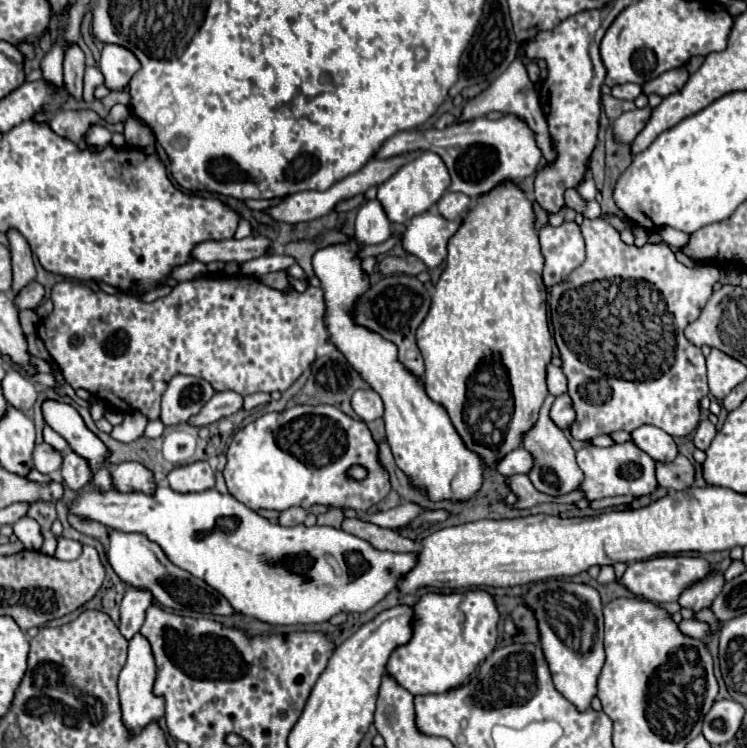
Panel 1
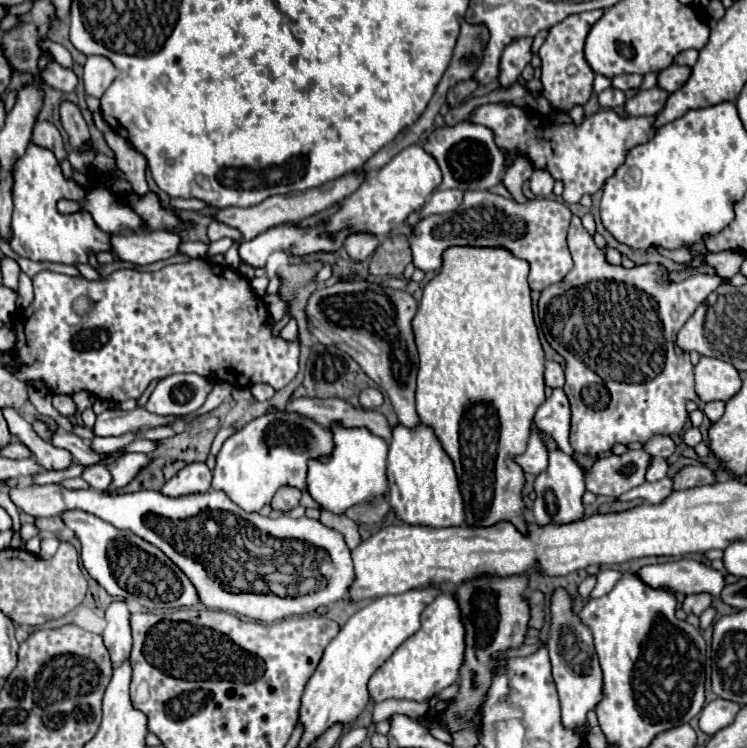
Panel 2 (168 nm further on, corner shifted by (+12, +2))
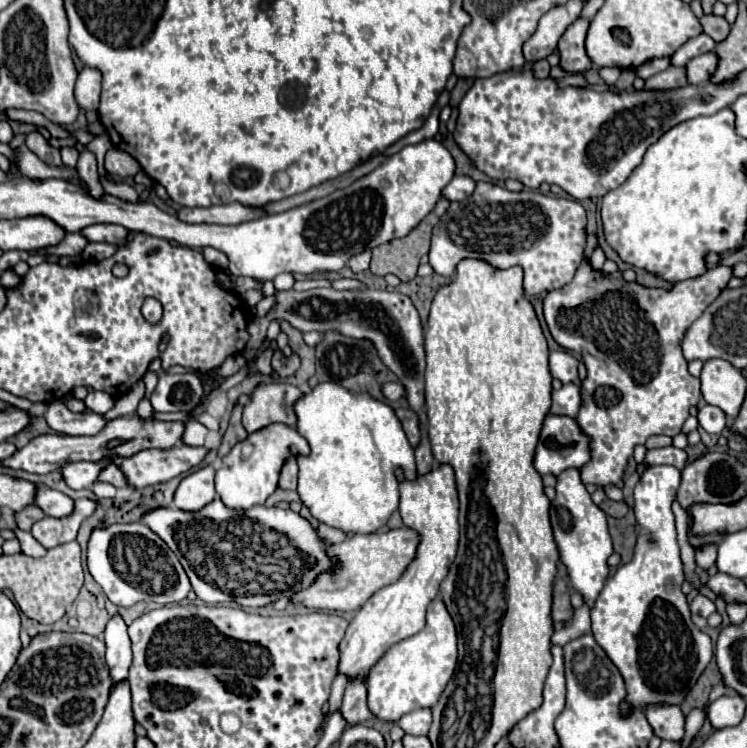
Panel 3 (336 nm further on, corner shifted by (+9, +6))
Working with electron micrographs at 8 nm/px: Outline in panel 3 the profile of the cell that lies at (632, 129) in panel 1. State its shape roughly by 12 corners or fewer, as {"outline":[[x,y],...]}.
{"outline":[[669,66],[645,82],[647,90],[671,90],[687,84],[685,66]]}

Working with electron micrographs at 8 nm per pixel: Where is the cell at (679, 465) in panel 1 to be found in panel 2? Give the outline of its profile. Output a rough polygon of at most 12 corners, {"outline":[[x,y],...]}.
{"outline":[[684,466],[672,478],[674,490],[712,484],[714,472]]}

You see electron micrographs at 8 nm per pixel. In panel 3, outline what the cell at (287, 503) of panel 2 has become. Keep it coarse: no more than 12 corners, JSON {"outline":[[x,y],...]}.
{"outline":[[289,456],[283,464],[279,486],[297,488],[297,462]]}

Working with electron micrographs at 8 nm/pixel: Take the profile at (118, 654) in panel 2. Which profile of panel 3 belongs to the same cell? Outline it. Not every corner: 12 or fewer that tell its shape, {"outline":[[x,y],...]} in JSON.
{"outline":[[121,616],[105,628],[107,666],[123,682],[131,666],[131,640]]}

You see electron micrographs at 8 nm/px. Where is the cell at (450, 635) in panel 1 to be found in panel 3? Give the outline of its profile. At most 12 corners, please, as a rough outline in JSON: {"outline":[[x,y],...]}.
{"outline":[[441,598],[421,632],[367,674],[367,706],[399,722],[433,708],[457,664]]}

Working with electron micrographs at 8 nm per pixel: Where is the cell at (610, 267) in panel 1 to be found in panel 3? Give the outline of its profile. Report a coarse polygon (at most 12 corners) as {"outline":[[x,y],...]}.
{"outline":[[587,260],[543,300],[587,366],[583,484],[701,400],[681,352],[729,266],[671,290]]}

